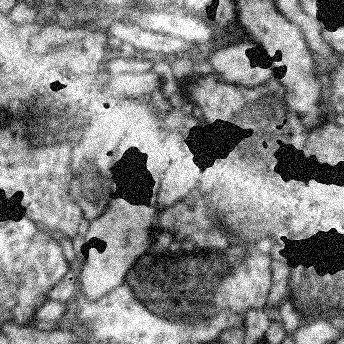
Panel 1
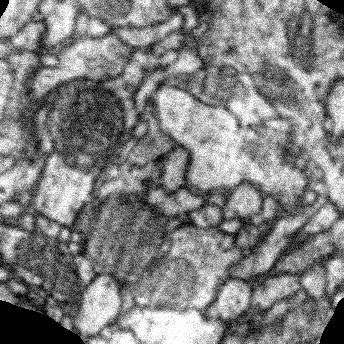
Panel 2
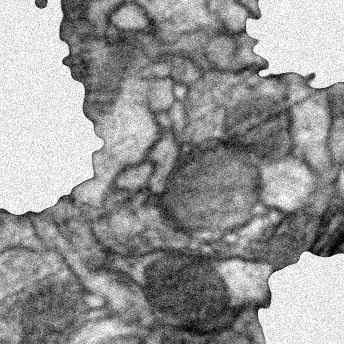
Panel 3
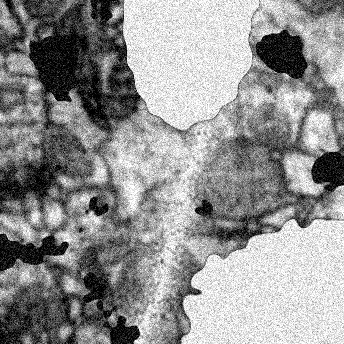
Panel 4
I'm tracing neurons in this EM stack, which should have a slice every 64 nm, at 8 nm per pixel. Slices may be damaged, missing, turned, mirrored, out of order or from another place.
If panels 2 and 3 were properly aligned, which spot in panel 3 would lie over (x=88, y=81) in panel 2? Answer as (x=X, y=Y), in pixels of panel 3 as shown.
(x=149, y=294)

